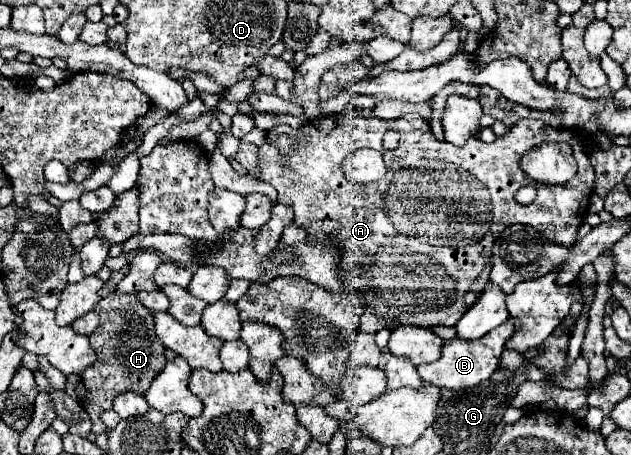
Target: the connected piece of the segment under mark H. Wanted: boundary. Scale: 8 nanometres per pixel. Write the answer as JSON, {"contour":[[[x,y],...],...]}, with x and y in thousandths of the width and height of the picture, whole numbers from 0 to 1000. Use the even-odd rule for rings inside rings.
{"contour":[[[179,642],[154,664],[151,686],[157,690],[157,716],[141,738],[141,752],[154,778],[154,791],[144,809],[135,809],[128,818],[128,840],[138,857],[132,875],[132,897],[141,905],[147,923],[147,954],[157,958],[160,949],[166,949],[166,932],[157,923],[157,914],[160,905],[179,892],[179,875],[201,857],[230,866],[230,857],[252,822],[252,813],[258,813],[265,791],[261,765],[242,730],[242,690],[220,673],[214,646]]]}

